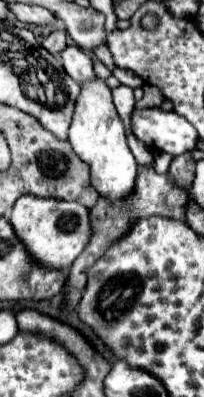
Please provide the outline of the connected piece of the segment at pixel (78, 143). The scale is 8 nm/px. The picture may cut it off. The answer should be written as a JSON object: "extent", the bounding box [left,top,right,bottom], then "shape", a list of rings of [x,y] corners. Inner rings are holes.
{"extent":[68,78,138,200],"shape":[[[96,78],[96,80],[82,82],[80,88],[82,90],[80,96],[76,98],[74,118],[68,130],[68,138],[74,152],[84,162],[90,164],[92,186],[98,190],[98,194],[112,196],[112,200],[116,200],[116,196],[124,196],[124,192],[132,192],[138,164],[128,148],[126,130],[112,102],[112,90],[108,88],[108,84],[102,78]]]}

